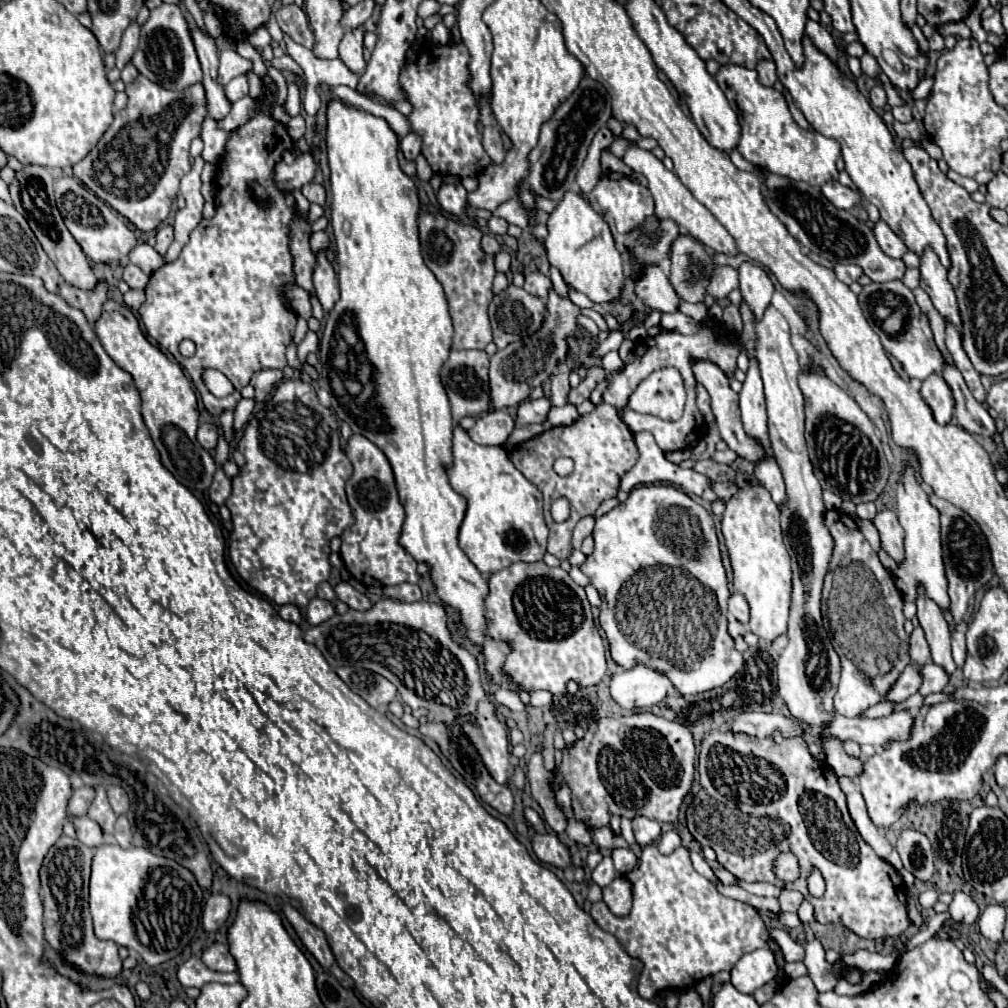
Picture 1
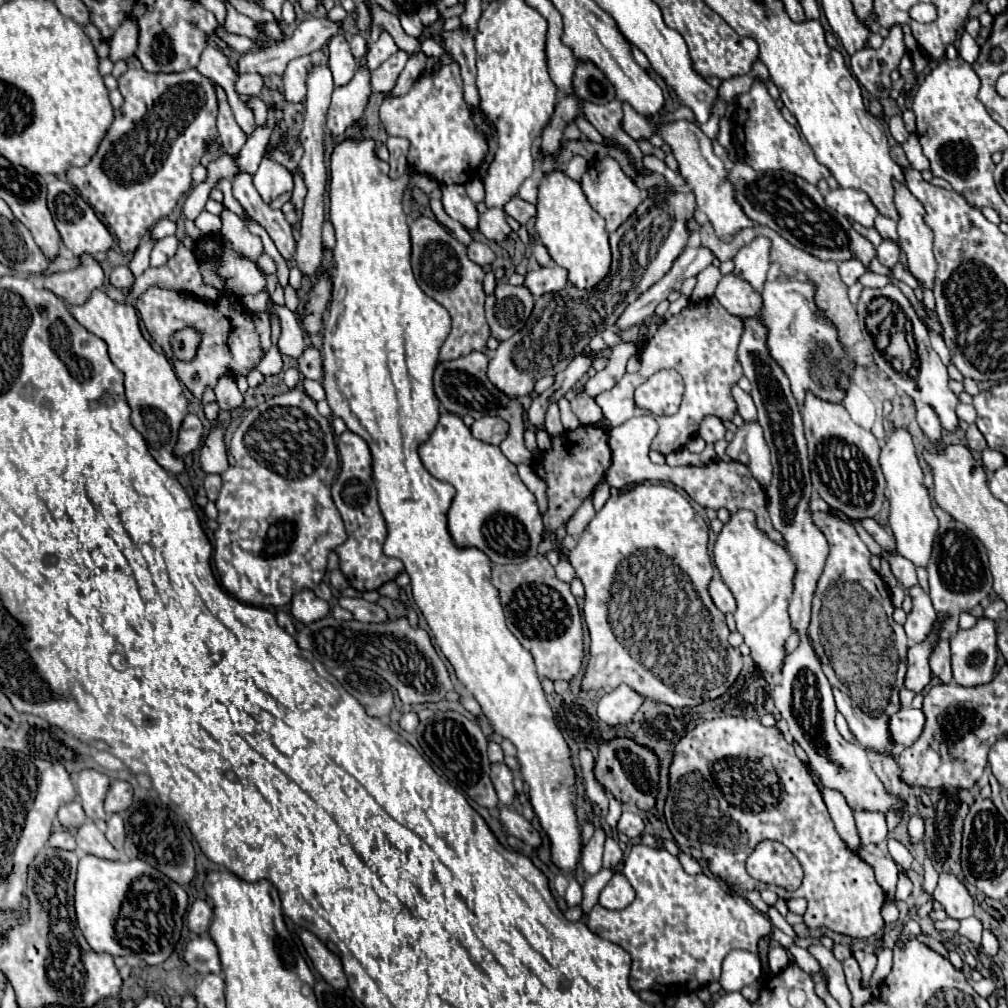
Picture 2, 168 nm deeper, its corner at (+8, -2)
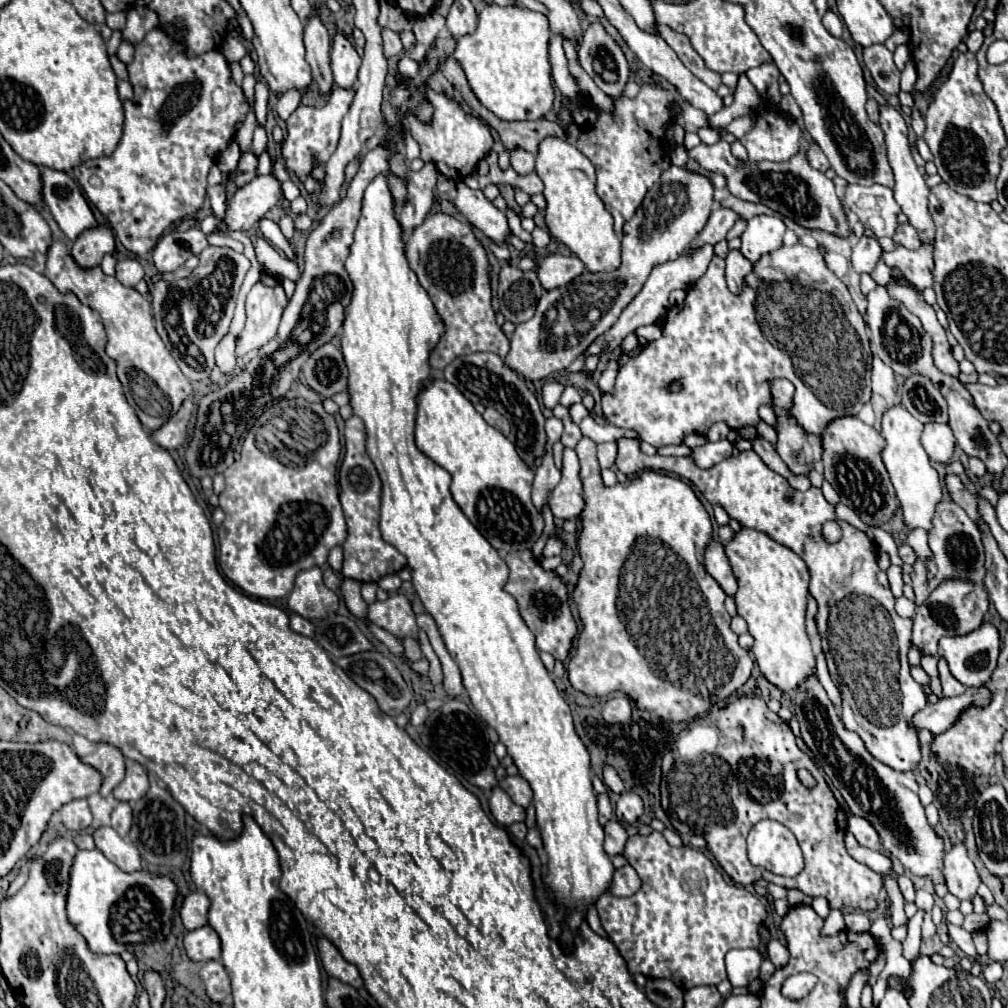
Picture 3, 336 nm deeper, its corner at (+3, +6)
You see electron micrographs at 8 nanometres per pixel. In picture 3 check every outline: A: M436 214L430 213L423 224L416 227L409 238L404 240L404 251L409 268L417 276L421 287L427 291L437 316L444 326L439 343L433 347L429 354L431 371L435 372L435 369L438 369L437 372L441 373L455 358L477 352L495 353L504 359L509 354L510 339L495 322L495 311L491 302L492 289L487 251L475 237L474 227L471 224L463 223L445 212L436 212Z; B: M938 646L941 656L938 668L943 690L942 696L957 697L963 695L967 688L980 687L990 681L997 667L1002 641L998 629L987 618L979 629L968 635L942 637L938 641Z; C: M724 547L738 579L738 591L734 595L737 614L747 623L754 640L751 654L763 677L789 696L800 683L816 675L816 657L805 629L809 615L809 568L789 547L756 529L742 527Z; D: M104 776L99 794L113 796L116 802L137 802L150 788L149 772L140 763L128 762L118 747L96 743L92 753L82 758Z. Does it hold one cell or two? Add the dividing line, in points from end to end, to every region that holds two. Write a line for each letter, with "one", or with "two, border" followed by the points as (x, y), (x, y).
A: one
B: two, border (941, 658), (946, 662), (948, 670), (968, 687)
C: one
D: two, border (127, 764), (123, 777), (114, 787), (111, 794)

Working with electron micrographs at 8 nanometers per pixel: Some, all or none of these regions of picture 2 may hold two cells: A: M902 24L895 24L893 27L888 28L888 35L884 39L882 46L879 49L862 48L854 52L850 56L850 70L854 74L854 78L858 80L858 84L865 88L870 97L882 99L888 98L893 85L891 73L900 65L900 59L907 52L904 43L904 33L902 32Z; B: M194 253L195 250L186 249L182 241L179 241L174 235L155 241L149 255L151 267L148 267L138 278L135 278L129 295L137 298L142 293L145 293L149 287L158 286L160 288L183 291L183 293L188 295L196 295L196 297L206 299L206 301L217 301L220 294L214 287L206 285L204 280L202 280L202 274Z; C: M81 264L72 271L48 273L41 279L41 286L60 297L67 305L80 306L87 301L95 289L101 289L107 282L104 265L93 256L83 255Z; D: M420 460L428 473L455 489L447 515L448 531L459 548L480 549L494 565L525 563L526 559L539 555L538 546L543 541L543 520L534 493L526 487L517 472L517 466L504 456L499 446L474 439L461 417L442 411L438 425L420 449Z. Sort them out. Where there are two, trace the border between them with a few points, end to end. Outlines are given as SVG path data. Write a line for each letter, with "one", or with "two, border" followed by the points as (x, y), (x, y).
A: one
B: two, border (179, 241), (177, 249), (171, 257), (159, 266), (151, 266)
C: one
D: one

